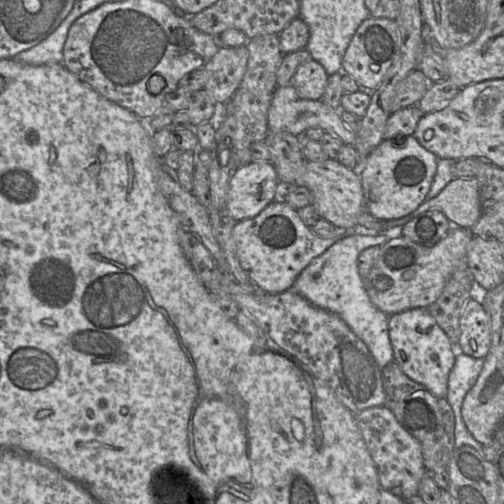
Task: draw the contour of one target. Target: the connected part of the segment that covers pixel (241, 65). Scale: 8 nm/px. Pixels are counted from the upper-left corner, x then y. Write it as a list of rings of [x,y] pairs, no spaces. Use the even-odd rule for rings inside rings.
[[[247,46],[221,47],[203,67],[206,71],[204,90],[217,104],[226,104],[235,94],[246,72]]]

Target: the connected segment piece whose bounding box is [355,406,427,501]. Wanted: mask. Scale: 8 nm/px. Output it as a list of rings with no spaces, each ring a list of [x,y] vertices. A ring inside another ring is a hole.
[[[386,406],[362,410],[355,414],[355,419],[375,463],[380,487],[407,501],[418,495],[420,481],[427,473],[420,443],[398,423]]]

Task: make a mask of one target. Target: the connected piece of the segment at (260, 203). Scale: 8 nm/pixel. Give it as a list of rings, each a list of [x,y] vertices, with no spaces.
[[[256,161],[237,168],[227,195],[230,216],[238,221],[254,218],[276,199],[281,199],[281,183],[271,162]]]

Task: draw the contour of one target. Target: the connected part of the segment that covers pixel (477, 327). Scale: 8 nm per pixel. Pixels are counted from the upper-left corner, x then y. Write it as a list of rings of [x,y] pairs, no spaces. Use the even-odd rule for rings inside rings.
[[[470,298],[460,317],[458,353],[484,359],[490,351],[491,344],[492,330],[489,315],[481,303]],[[471,340],[476,341],[476,350],[471,347]]]

